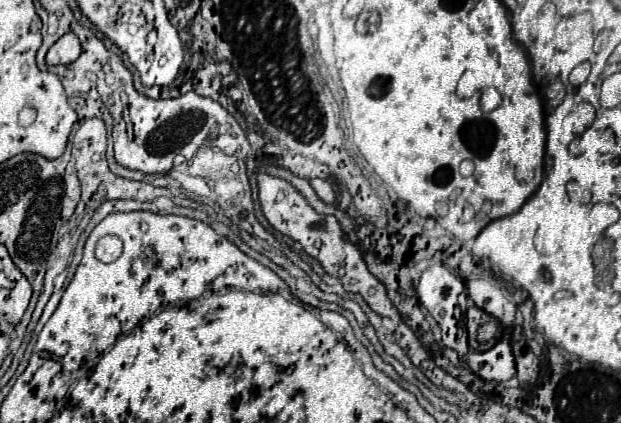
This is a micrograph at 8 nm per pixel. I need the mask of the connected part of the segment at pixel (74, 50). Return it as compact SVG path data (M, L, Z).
M75 34L61 36L47 52L47 64L71 64L81 54L81 42Z

